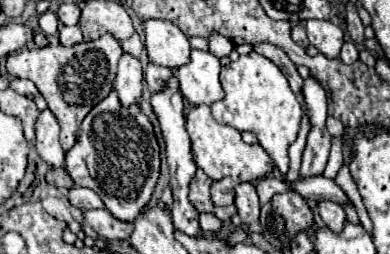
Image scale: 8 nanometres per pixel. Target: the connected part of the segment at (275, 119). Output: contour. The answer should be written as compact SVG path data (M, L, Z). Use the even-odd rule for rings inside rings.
M252 51L248 55L240 55L240 59L230 63L228 67L222 67L220 81L226 97L212 105L212 115L216 117L216 121L230 125L238 131L256 133L260 147L274 159L278 171L286 175L288 147L296 141L302 119L302 105L292 93L288 79L270 59Z

